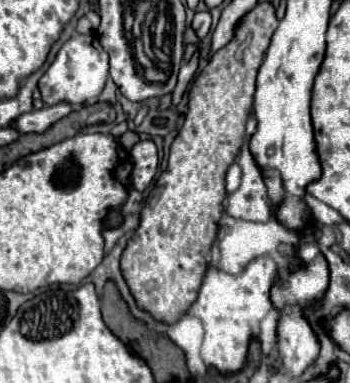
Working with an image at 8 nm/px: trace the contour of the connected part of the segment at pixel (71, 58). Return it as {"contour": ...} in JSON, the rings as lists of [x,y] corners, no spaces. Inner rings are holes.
{"contour":[[[73,35],[57,53],[51,67],[39,79],[39,91],[45,105],[57,105],[61,101],[69,105],[83,105],[89,99],[97,99],[109,77],[109,55],[103,51],[95,35]]]}

